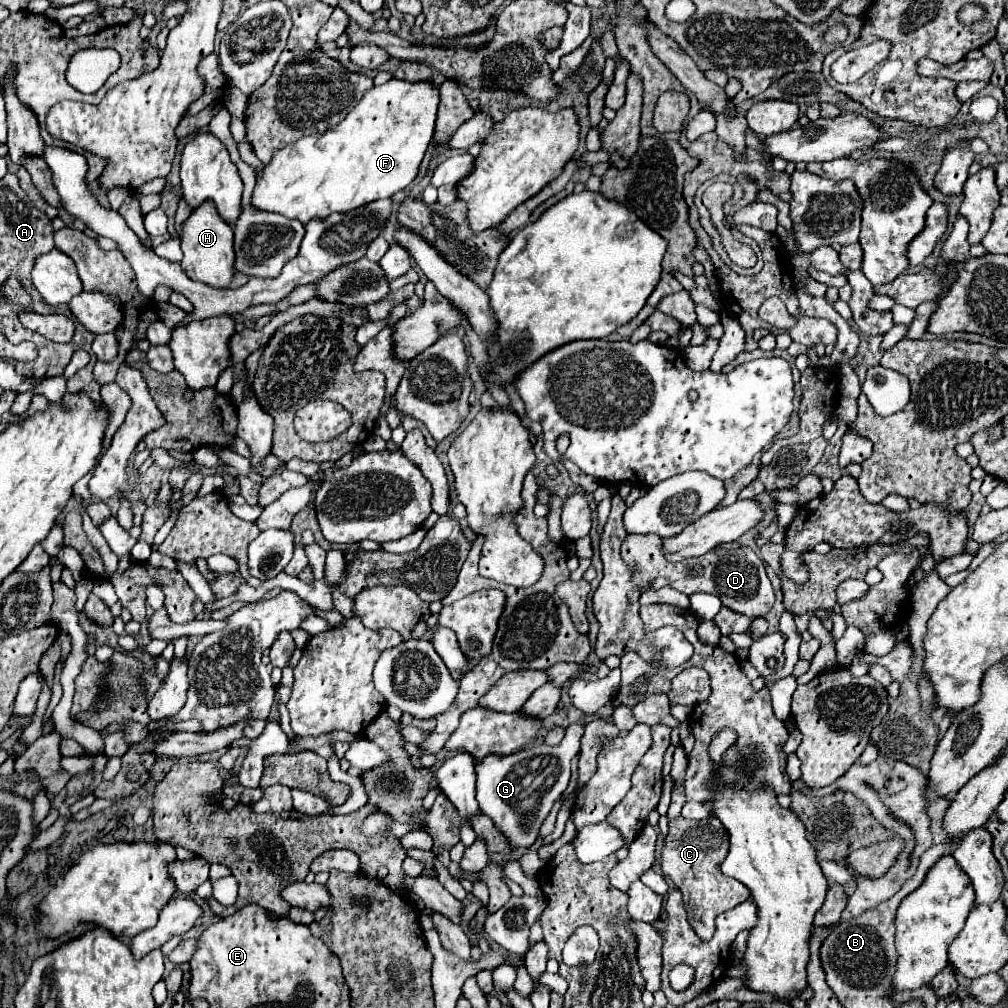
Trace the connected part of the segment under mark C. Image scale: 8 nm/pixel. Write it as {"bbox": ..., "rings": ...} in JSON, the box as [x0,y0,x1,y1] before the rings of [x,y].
{"bbox":[660,817,750,941],"rings":[[[678,817],[670,821],[670,833],[662,849],[660,865],[664,875],[668,875],[682,891],[690,923],[702,941],[708,941],[714,935],[714,921],[718,913],[724,913],[736,907],[738,903],[750,899],[750,889],[746,889],[746,885],[726,877],[720,871],[720,865],[726,859],[728,851],[730,851],[728,833],[726,829],[722,829],[722,823],[716,817],[706,817],[700,821]]]}

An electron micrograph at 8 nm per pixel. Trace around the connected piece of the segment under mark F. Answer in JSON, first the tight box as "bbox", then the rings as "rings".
{"bbox":[252,79,440,223],"rings":[[[390,79],[384,85],[374,85],[364,93],[362,101],[344,117],[344,121],[334,125],[334,129],[328,129],[318,139],[302,137],[296,143],[280,149],[260,173],[252,193],[252,205],[262,211],[280,213],[288,219],[308,223],[314,217],[324,219],[330,213],[352,211],[370,201],[392,197],[396,191],[402,191],[414,181],[434,133],[438,105],[440,87],[434,81],[410,83],[402,79]]]}

